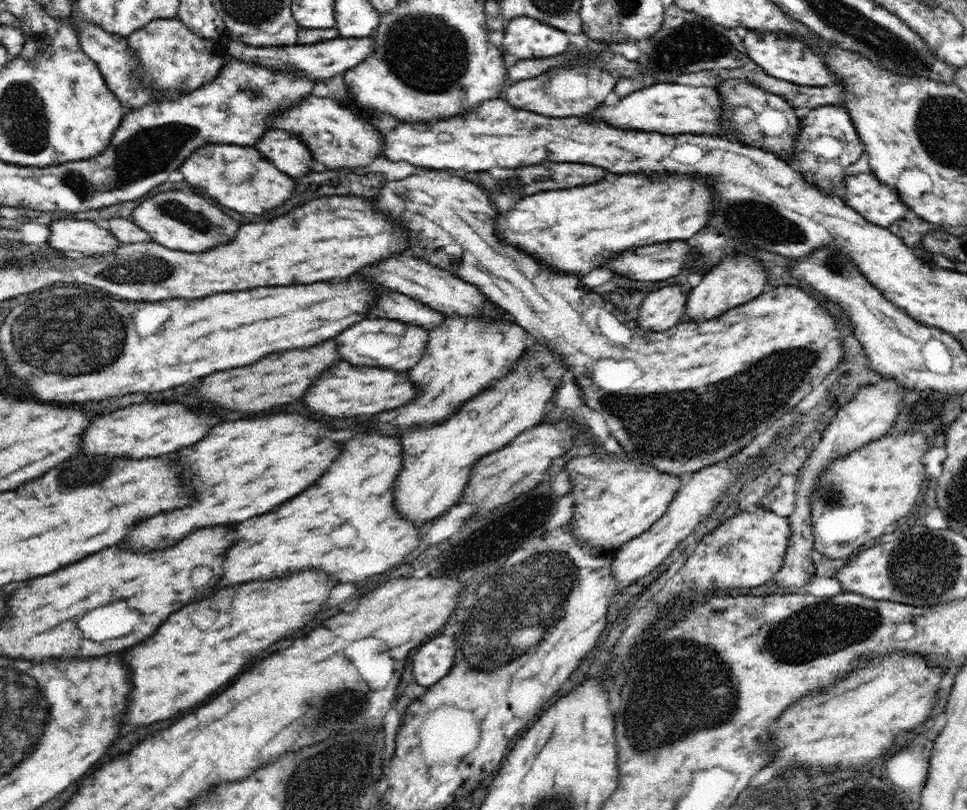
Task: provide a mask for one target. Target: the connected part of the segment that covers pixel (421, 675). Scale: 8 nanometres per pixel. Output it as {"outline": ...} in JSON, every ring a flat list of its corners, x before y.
{"outline":[[438,636,418,648,414,656,414,677,420,686,432,686,444,678,454,666,452,636]]}

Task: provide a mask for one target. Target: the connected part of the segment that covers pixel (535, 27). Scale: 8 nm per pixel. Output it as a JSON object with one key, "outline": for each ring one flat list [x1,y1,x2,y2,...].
{"outline":[[528,16,512,18,503,34,504,54,518,56,518,60,556,56,568,48,565,32]]}

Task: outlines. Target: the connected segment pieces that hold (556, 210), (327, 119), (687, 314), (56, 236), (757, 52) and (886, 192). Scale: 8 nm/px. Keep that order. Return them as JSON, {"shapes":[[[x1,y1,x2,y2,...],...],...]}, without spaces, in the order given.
{"shapes":[[[622,174,622,176,614,176,614,180,602,180,598,184,590,184,590,186,580,186,580,188,570,188,570,190,548,190,548,192,538,192,534,196,526,196,522,198,514,210,508,210,504,214,500,214,496,218,498,224,498,238,506,238,502,240,502,244,510,244,510,246,518,246,522,252,530,254,532,258,536,258,542,264,548,264,552,270,556,272,568,272,568,274,576,274,578,278,584,278,590,270,604,266,612,256,622,254,626,250,634,250,646,244,656,244,656,242,674,242,674,241,688,241,698,230,702,230,708,224,710,218,710,196,712,190,708,188,706,180,698,180,698,176,630,176,630,174]],[[308,94,302,104,296,104,290,112,278,114,274,118,274,126,298,134,312,150,314,160,326,164,330,170,334,168,366,168,370,166,382,152,384,142,380,132,366,120,358,118,352,110,342,108,339,102,329,97,318,97]],[[740,254,740,256,730,256,724,258,720,266,714,266,704,280,691,288,688,293,686,308,683,314,683,320,710,320,718,318,720,314,728,312,730,308,736,308,740,304,761,296,766,288,766,272,762,270,760,262,754,260,752,256]],[[56,220,52,226,50,226,52,234,50,234,50,246,56,248,56,250,76,250,76,252,82,252,86,256,104,256,108,252,114,252,118,248,116,244,116,238,112,236,110,230,104,230,104,228,98,228,94,222,90,220]],[[745,30,746,38,744,38,744,46,750,54,751,60,756,62,758,66,762,66,770,76,774,78,782,78,782,80,790,80,794,84,802,84,802,86,824,86,832,80,826,64,822,62,822,58,808,48,803,40,796,36,787,34,778,34,777,32,760,32,759,30]],[[874,174,846,176,846,204,852,206,868,222,889,227,904,218,908,208,898,200,896,190,882,184]]]}

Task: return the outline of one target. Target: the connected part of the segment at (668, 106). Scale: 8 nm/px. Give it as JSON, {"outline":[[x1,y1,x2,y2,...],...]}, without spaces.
{"outline":[[654,84,646,90,628,94,618,102,616,108,602,108,594,112,596,120,606,120,618,128,660,132,662,134,680,134,680,132,722,132,720,130,722,102,714,88,708,86,684,86,684,84]]}

